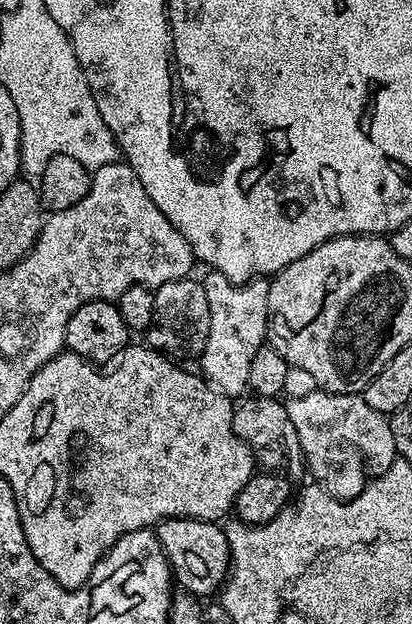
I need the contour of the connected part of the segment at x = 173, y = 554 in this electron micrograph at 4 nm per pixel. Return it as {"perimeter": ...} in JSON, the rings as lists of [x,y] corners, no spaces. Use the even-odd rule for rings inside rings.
{"perimeter":[[[165,518],[154,527],[153,533],[171,563],[174,581],[178,585],[180,582],[188,595],[211,594],[215,586],[217,590],[226,583],[232,567],[231,545],[222,525],[202,518]]]}

